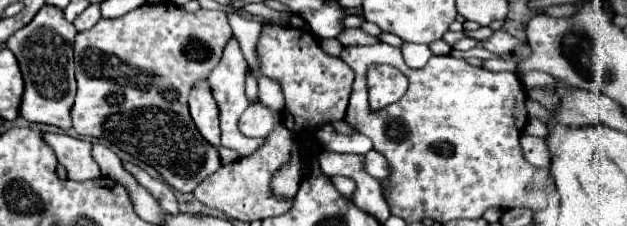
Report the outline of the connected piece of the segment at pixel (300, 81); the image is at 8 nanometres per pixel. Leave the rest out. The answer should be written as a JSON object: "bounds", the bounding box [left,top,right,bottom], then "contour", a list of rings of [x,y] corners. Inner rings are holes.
{"bounds":[250,25,354,135],"contour":[[[264,25],[256,43],[256,53],[260,59],[260,69],[250,73],[268,75],[268,79],[276,79],[286,97],[286,111],[294,117],[294,131],[306,135],[308,129],[320,123],[334,123],[344,119],[354,71],[340,59],[322,51],[318,39],[312,31],[298,27],[280,27],[280,25]]]}

